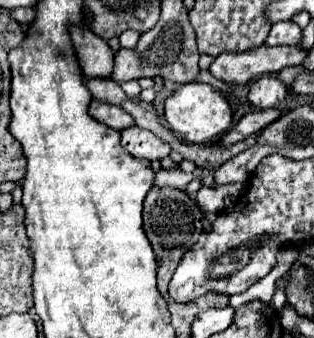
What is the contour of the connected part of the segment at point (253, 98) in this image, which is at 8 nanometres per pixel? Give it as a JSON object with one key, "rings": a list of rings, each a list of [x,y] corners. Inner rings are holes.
{"rings":[[[261,76],[257,82],[251,84],[249,102],[259,108],[273,108],[285,100],[289,88],[277,76]]]}

